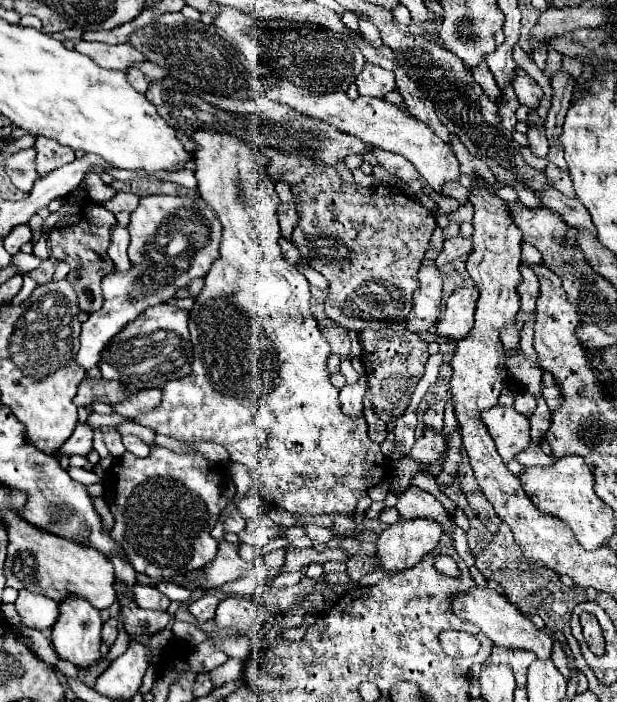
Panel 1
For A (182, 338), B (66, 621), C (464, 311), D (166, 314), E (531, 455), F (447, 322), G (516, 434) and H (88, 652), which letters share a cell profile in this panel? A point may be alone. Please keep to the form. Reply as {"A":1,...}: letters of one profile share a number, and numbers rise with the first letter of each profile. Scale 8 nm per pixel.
{"A":1,"B":2,"C":3,"D":1,"E":4,"F":3,"G":5,"H":2}

